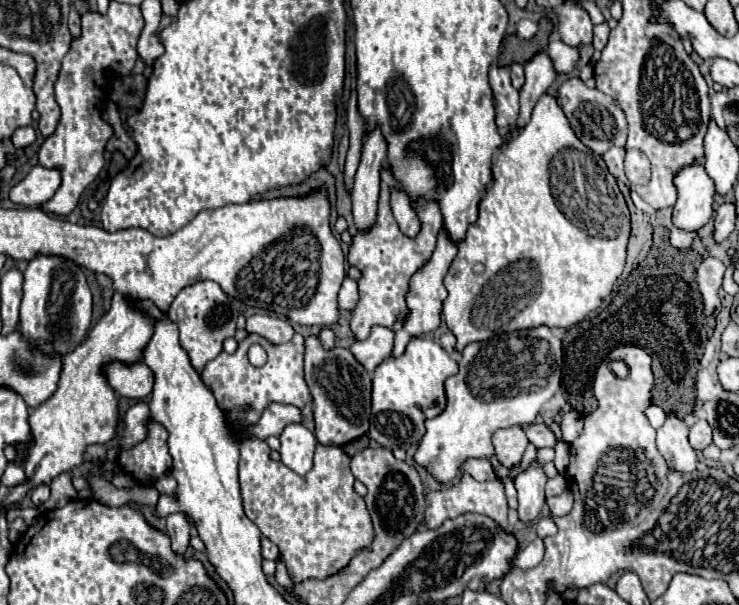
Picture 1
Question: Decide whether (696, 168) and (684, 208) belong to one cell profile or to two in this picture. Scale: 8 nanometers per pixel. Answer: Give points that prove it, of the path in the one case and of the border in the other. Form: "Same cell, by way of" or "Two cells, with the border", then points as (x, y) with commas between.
Same cell, by way of (696, 182)

